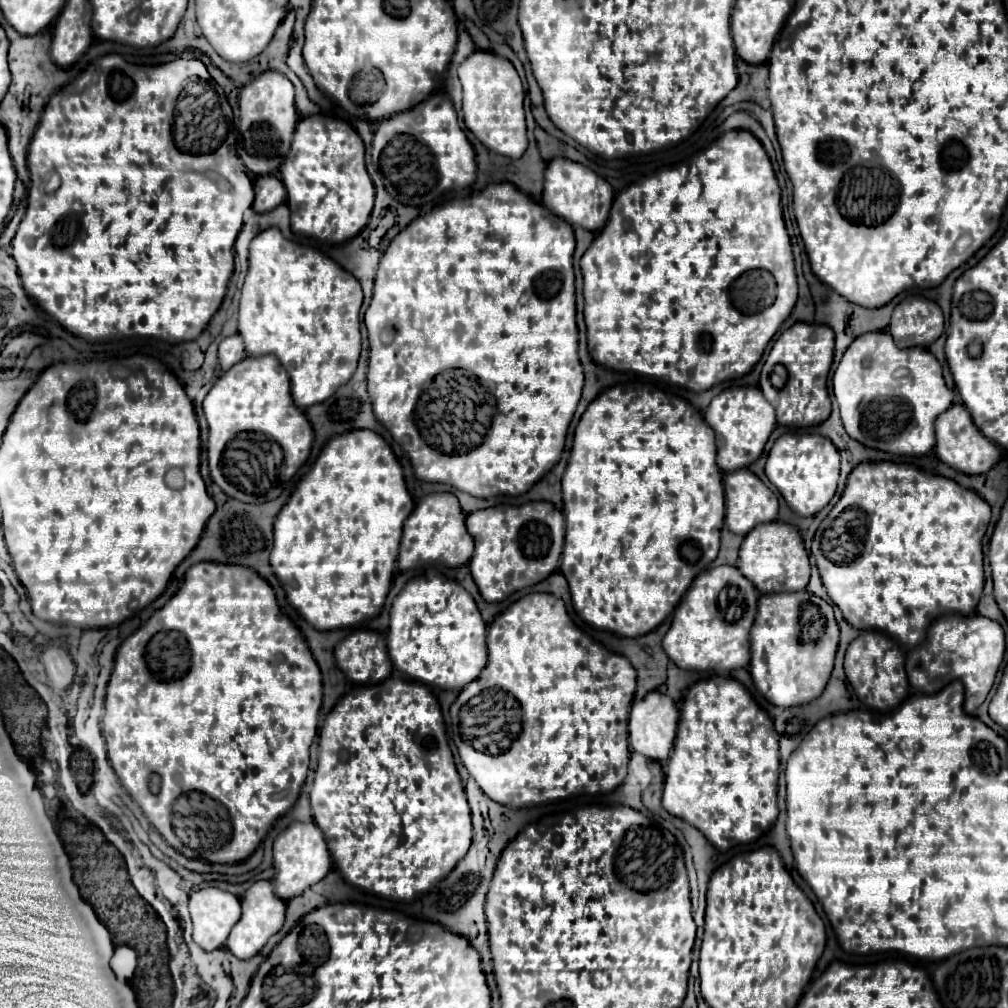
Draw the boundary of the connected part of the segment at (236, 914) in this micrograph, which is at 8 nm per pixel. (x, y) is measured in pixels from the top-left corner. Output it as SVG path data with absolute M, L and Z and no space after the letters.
M203 888L189 894L193 940L203 950L217 950L225 944L231 928L241 918L239 898L219 888Z

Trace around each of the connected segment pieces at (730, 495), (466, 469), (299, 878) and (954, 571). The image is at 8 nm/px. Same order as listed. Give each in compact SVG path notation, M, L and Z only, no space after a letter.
M747 468L729 472L723 476L725 491L725 525L735 534L747 534L751 528L777 518L777 496Z
M509 182L489 184L477 196L456 199L435 206L428 213L413 220L405 230L401 230L391 240L389 248L381 256L379 270L375 276L373 300L365 312L365 326L371 342L367 390L369 390L375 418L391 432L393 440L409 454L415 476L419 476L419 480L443 482L477 498L493 498L497 496L497 492L519 496L525 494L537 480L541 480L559 462L565 446L567 428L575 414L583 388L583 368L579 362L578 328L575 324L573 250L575 250L573 228L565 220L547 212L547 208L543 208L529 196L525 196Z
M293 822L289 824L273 842L273 892L281 900L291 900L299 896L309 886L317 884L331 868L331 856L323 838L323 832L313 822Z
M865 462L865 464L859 464L847 478L847 486L843 490L843 496L841 500L833 506L831 510L831 516L825 520L825 528L827 524L835 524L833 520L839 516L839 514L853 514L853 530L849 532L849 538L843 538L839 544L835 544L831 540L831 546L835 546L833 556L825 556L821 554L821 546L819 550L813 550L815 558L817 558L817 568L819 568L819 574L821 574L821 580L823 580L823 586L829 594L829 598L839 606L839 610L843 612L843 618L853 626L853 628L859 628L859 630L881 630L885 634L889 634L891 638L897 638L899 642L903 644L909 644L909 646L915 646L919 644L923 638L925 638L925 632L927 632L927 626L941 614L947 614L947 612L957 612L957 614L963 614L963 616L969 616L975 612L977 608L977 602L981 598L983 592L983 550L982 550L982 538L987 530L987 524L991 520L991 508L985 500L981 500L975 492L971 490L965 490L961 488L957 482L949 480L949 478L943 478L943 476L927 472L925 470L914 467L909 464L897 464L895 462Z

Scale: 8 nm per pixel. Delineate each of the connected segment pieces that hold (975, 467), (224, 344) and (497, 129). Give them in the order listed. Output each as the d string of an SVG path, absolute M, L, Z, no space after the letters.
M955 404L949 410L945 410L941 416L937 416L935 438L937 438L935 452L939 460L963 474L985 474L999 460L997 446L977 430L977 426L971 420L971 414L961 404Z
M239 334L223 338L219 342L219 364L221 364L223 372L227 372L231 366L241 362L243 358L245 358L245 346L243 346L243 340Z
M477 50L459 66L459 80L463 84L465 126L489 150L509 158L521 158L527 150L527 126L523 110L525 92L513 64L493 52Z

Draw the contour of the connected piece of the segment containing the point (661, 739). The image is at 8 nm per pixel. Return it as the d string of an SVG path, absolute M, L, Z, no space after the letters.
M649 692L643 700L635 702L633 710L631 710L631 718L629 718L631 750L647 756L651 760L665 762L669 758L671 748L673 748L673 740L675 740L675 732L677 732L677 718L679 718L679 710L667 694Z

